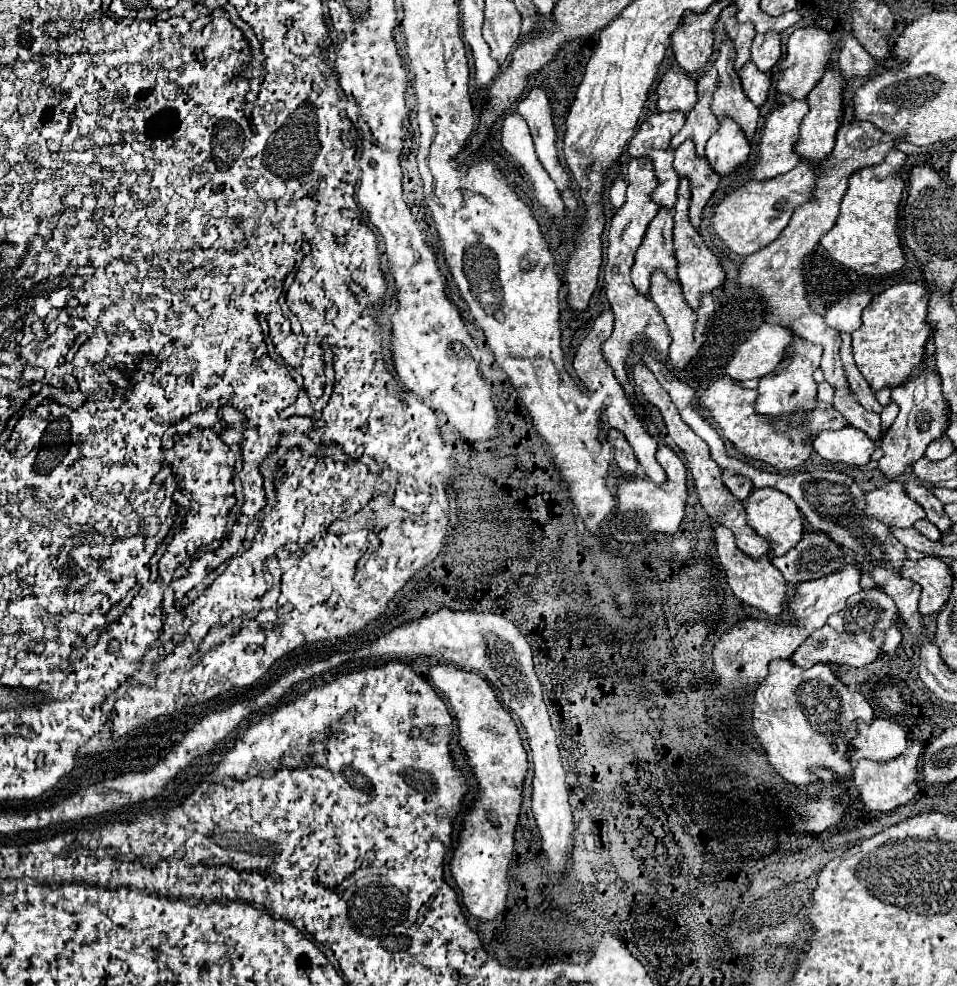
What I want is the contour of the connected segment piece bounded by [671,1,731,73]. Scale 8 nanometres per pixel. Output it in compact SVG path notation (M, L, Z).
M717 1L705 13L687 13L675 35L671 35L675 59L687 73L697 73L709 63L715 41L713 25L729 3L731 1Z

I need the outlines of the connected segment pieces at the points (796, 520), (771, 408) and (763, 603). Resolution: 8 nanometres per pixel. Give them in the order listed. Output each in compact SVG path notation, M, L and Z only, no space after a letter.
M763 487L763 489L753 489L751 497L745 499L745 511L747 511L747 521L749 525L759 531L761 537L765 537L771 543L771 555L779 557L785 555L789 549L793 549L799 539L803 537L803 517L793 503L791 497L785 493L773 489L773 487Z
M799 339L795 343L791 343L791 347L787 347L785 353L793 353L793 363L781 371L781 373L769 373L765 377L761 377L759 381L759 395L755 401L755 409L759 409L761 413L779 417L781 421L789 421L789 413L801 413L801 411L809 411L811 407L815 407L815 399L817 399L817 383L813 379L813 371L819 367L821 361L821 347L807 343L805 339Z
M721 525L715 527L715 539L717 539L717 553L719 553L719 559L721 559L721 565L727 571L727 583L729 583L731 591L743 603L757 607L757 609L769 613L771 617L781 617L783 611L785 611L783 603L787 601L787 583L785 583L781 571L769 559L757 559L755 561L755 559L743 555L743 551L739 551L739 547L735 543L735 535Z

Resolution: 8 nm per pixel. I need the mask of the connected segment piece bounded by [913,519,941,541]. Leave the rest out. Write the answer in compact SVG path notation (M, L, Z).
M921 519L921 521L915 521L915 525L913 525L921 535L925 535L927 539L931 539L931 541L939 541L941 539L941 533L937 531L937 527L931 523L931 521L927 521L927 519Z

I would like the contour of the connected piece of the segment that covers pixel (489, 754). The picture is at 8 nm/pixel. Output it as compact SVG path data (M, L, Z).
M435 665L429 677L443 691L455 711L459 727L459 745L469 757L473 775L479 781L481 793L475 805L465 815L459 847L451 857L453 877L463 891L467 911L483 923L497 919L507 905L509 893L509 863L515 849L515 829L519 823L523 781L527 775L527 751L509 711L501 707L489 683L473 671L463 671L453 665Z

